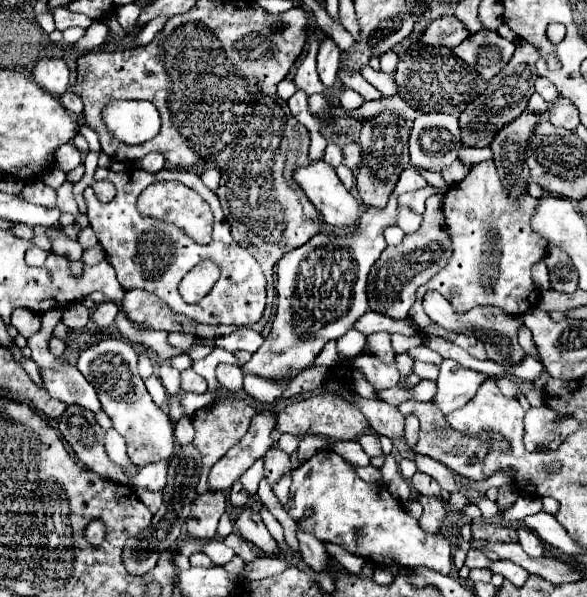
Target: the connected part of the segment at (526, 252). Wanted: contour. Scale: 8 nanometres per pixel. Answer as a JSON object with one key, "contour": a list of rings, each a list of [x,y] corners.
{"contour":[[[483,161],[473,167],[461,185],[451,187],[445,193],[445,225],[453,241],[453,257],[443,271],[439,271],[427,285],[417,289],[417,301],[409,311],[409,317],[423,329],[451,339],[451,343],[463,347],[475,359],[487,359],[483,343],[475,337],[449,333],[441,327],[433,327],[423,311],[421,299],[429,289],[439,291],[455,309],[467,311],[475,305],[497,305],[507,313],[527,313],[539,299],[535,283],[531,279],[531,267],[545,257],[547,241],[531,229],[531,213],[537,207],[537,199],[523,195],[517,205],[511,201],[507,189],[495,171],[493,161]]]}

